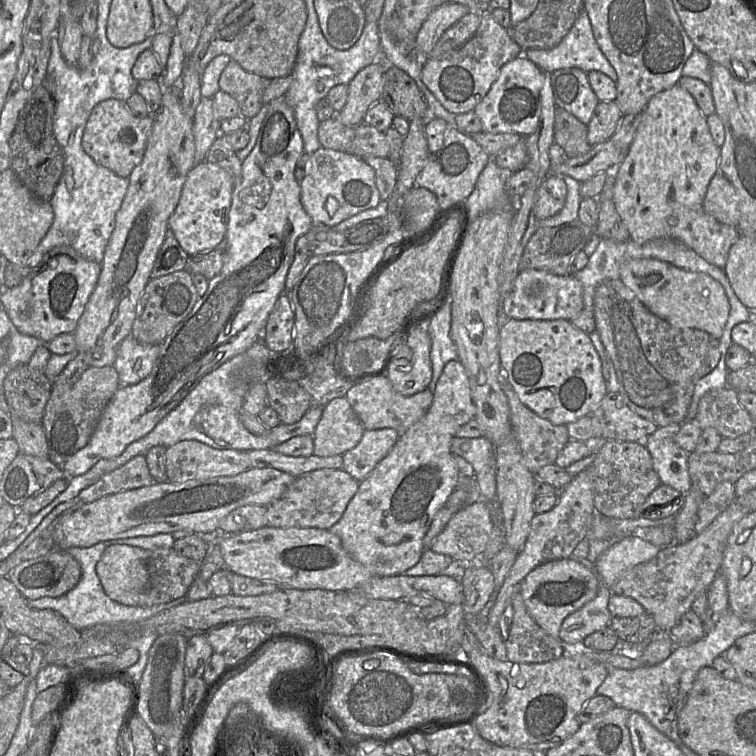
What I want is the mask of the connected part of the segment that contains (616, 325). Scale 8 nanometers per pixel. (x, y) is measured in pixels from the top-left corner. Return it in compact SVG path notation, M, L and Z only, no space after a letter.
M620 279L603 281L596 288L594 321L614 365L619 394L630 410L657 427L682 424L696 382L719 362L719 340L699 329L671 326L652 314Z

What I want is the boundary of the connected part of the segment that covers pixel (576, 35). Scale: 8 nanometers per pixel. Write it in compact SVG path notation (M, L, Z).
M584 9L575 20L569 32L556 47L548 50L529 49L523 51L523 53L548 75L559 69L578 68L586 73L591 71L601 72L607 75L615 84L618 80L615 69L609 63L594 38L589 17Z

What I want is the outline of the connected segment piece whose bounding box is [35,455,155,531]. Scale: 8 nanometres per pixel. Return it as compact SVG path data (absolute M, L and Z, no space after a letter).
M137 455L124 465L103 475L95 483L81 490L74 498L56 506L35 529L43 531L53 521L60 520L84 504L93 502L103 496L121 491L141 488L154 484L145 455Z

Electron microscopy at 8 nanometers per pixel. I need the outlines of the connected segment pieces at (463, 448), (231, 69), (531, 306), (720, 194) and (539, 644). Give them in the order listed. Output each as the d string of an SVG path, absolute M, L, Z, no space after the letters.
M486 437L459 438L451 441L452 454L460 455L475 470L475 480L481 498L487 501L496 500L497 460L496 447Z
M231 60L220 75L219 89L233 97L239 104L241 116L243 116L246 120L250 120L257 115L257 113L263 107L263 92L268 86L270 80L271 79L269 78L262 77L253 72L245 70L236 61Z
M521 270L512 291L503 300L505 319L517 320L572 320L583 311L582 286L574 275L559 276L544 270Z
M719 172L709 182L703 199L703 210L722 224L737 227L739 223L737 193Z
M515 593L512 596L500 617L498 629L506 647L507 660L511 662L544 663L568 653L566 652L566 645L560 639L549 635L535 622L520 593Z

